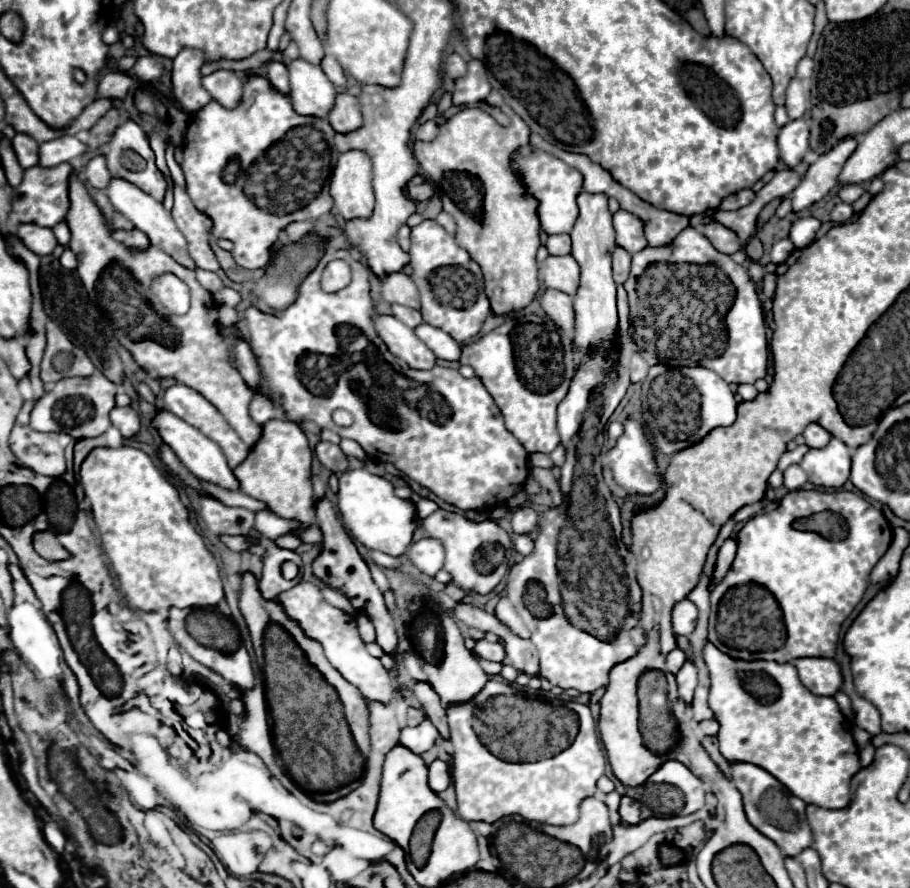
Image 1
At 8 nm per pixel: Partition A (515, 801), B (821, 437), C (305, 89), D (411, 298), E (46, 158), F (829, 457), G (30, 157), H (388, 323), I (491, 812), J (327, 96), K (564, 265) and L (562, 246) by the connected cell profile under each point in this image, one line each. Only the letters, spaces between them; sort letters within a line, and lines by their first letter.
A I
B
C J
D
E
F
G
H
K
L

